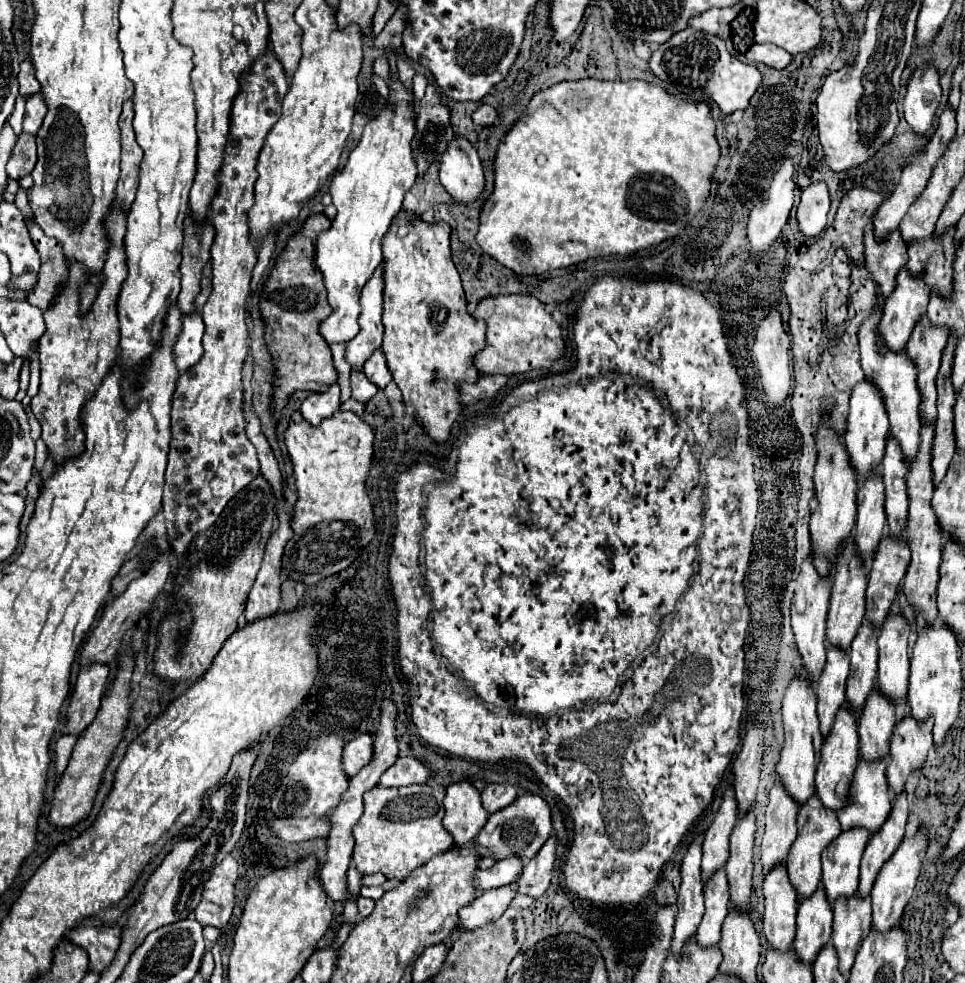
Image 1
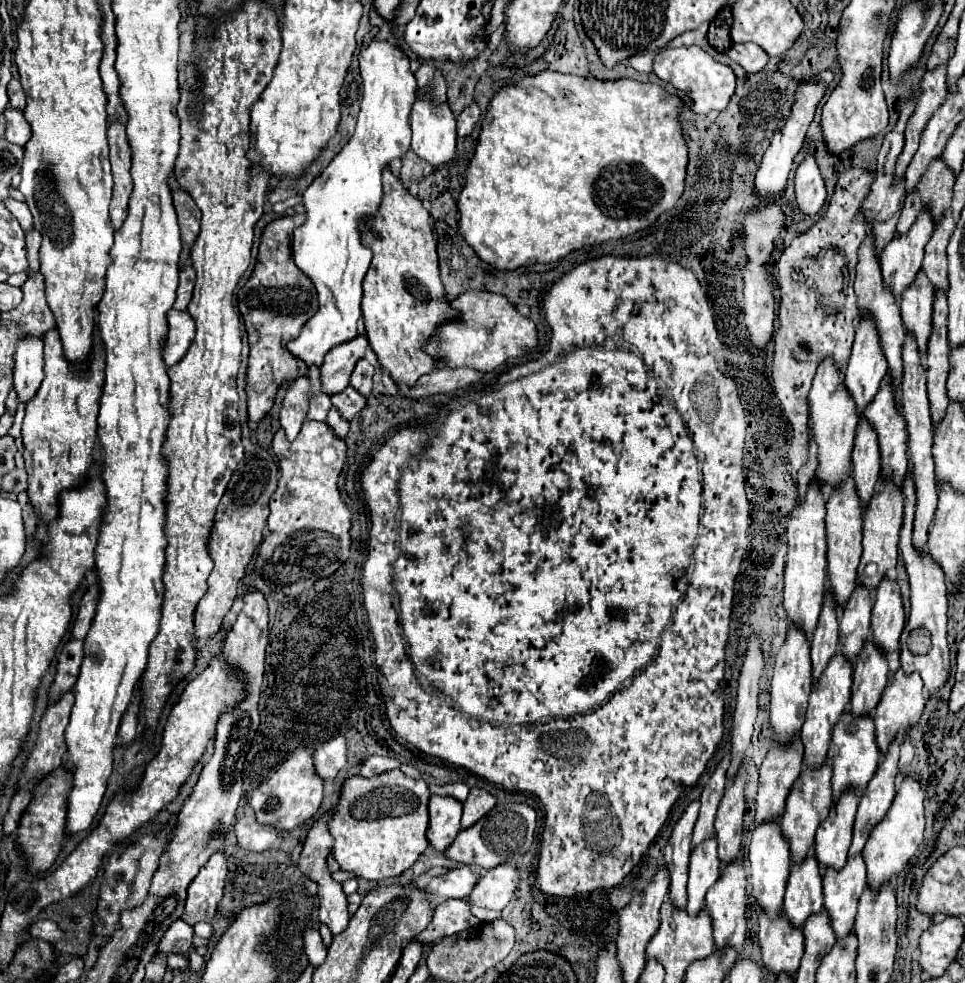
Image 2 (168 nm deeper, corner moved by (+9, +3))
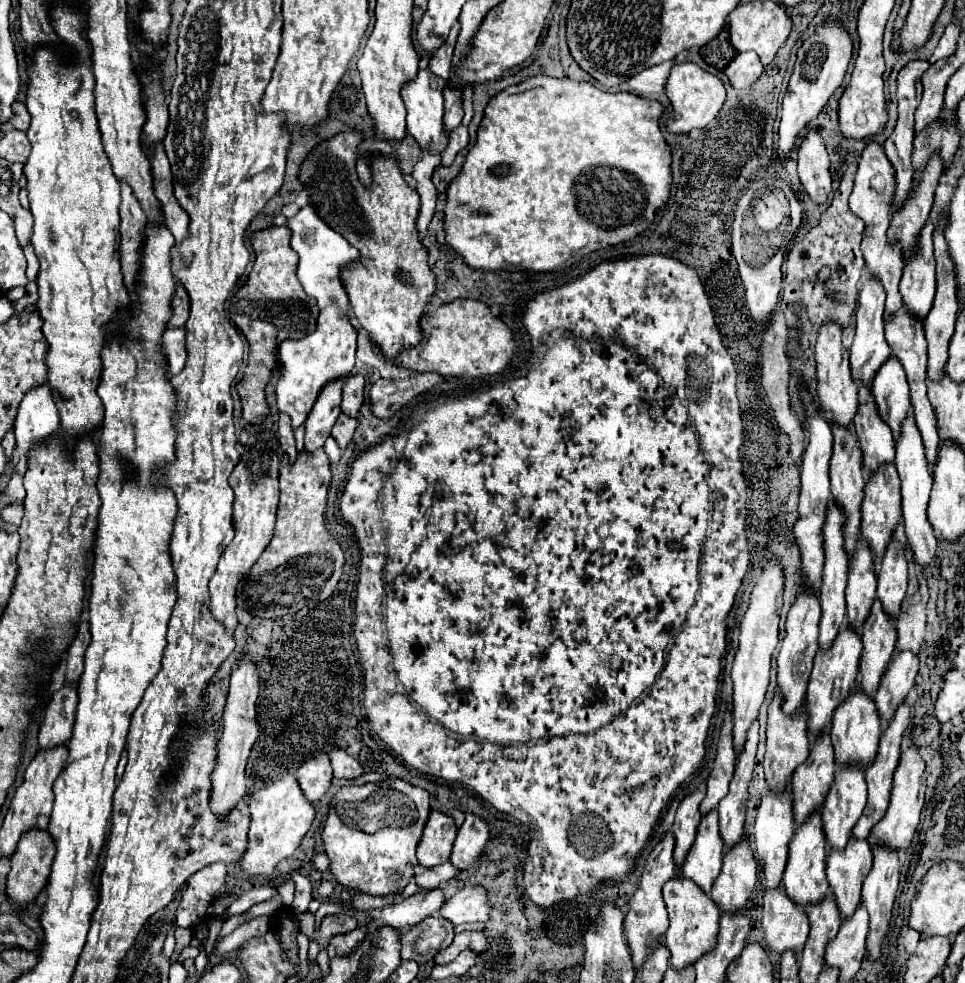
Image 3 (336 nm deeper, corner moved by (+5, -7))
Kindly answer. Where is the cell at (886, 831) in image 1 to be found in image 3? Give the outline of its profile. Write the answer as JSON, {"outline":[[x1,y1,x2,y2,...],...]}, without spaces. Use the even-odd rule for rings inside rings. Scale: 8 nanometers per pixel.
{"outline":[[904,701,896,713,894,719,890,721,890,725,886,727,886,731,880,737,880,745,878,745,878,753,874,763,870,765,870,769,866,769,866,783,868,783,868,805,862,813,862,817,858,819,858,823,852,829,852,835,858,839,866,839,870,835,870,829,882,819,882,813,886,813,886,805,890,799,890,789,892,789,892,773,898,767,898,759,900,759,900,739,904,735,904,731,910,725,910,711,908,711,908,703]]}

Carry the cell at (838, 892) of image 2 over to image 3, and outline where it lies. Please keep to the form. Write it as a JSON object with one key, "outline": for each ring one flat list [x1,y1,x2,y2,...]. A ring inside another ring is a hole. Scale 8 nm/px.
{"outline":[[850,837,848,845,842,851,840,849,830,851,830,855,826,859,826,875,828,875,828,883,830,883,830,889,832,889,832,895,836,897,836,903,838,903,842,917,852,915,854,907,858,907,862,881,864,881,866,873,870,871,870,865,872,865,872,849,870,849,866,839]]}

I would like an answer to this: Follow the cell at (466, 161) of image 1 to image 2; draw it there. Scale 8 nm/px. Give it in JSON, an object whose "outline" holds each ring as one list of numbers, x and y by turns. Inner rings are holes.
{"outline":[[416,99,412,107,412,149,432,167,450,165,456,159,456,119,448,105]]}

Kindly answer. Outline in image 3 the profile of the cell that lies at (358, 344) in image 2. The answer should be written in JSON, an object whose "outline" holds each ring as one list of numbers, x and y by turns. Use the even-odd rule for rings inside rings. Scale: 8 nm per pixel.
{"outline":[[346,379,336,381,334,385,328,385,318,395,318,401,314,403,314,409,310,411,310,417,306,419,306,437,304,437,304,451,314,453,324,445,324,441,330,437,330,431,340,415,340,389]]}

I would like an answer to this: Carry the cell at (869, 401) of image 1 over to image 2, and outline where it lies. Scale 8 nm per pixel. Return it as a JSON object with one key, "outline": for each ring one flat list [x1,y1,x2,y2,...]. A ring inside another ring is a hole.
{"outline":[[862,319,856,329,856,339,852,355,846,369,846,389,856,403,860,419,864,419,864,409,872,403,880,391,880,383,886,377,886,359,878,351,878,333,870,319]]}

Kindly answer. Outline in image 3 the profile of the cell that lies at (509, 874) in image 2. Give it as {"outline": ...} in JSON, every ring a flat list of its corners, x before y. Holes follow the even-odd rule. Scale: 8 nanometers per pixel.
{"outline":[[464,887,458,893,446,897,442,907,438,909,438,917,450,921,452,925,486,921,488,913,490,905,486,903,486,891,482,887]]}

